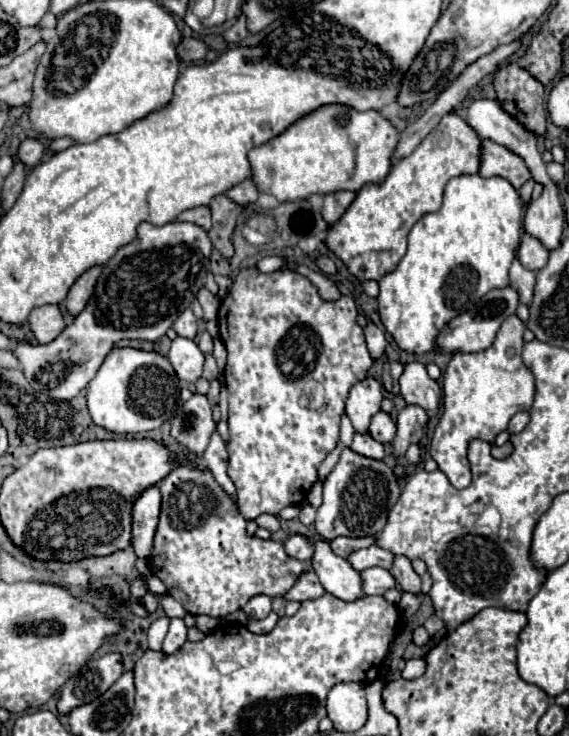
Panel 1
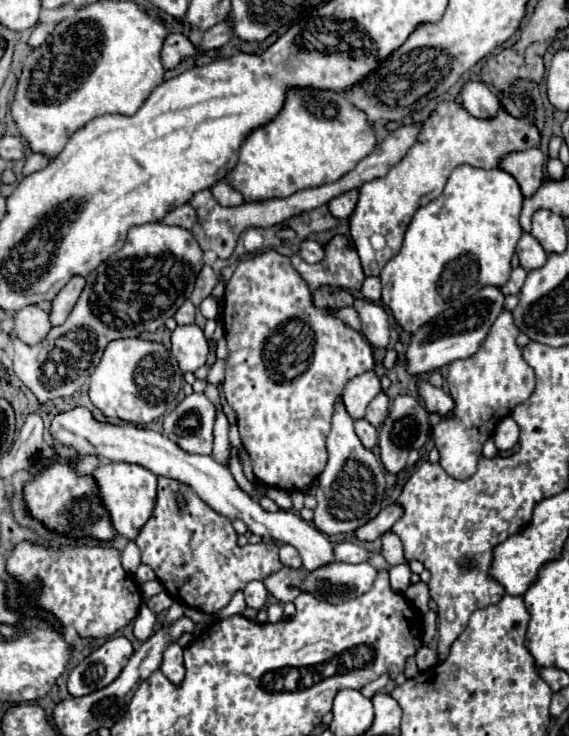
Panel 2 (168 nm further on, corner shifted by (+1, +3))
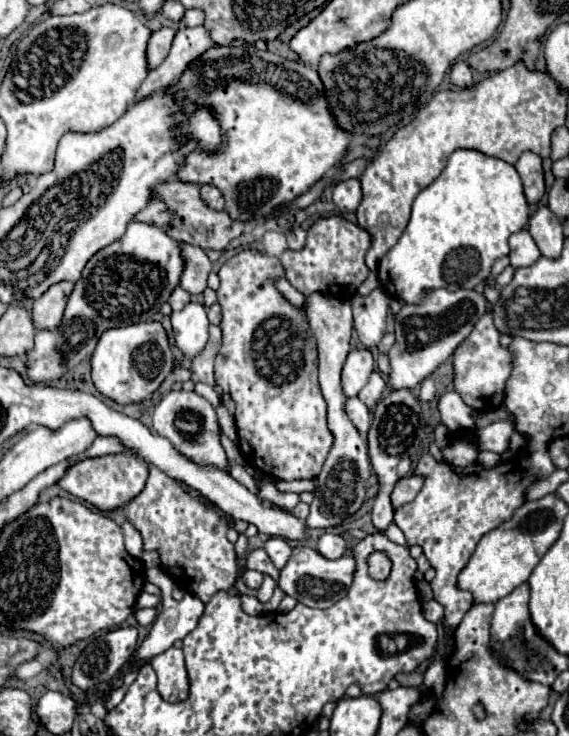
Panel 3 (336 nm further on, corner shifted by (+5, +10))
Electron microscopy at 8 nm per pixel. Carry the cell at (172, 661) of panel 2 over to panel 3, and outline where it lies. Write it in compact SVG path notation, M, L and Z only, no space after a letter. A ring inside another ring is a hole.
M168 648L152 662L158 676L158 690L164 700L180 702L188 698L188 674L184 668L184 654L180 648Z

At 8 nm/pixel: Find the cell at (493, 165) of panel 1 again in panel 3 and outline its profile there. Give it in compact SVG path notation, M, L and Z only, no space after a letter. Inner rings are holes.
M522 152L518 162L514 164L518 170L522 184L524 184L524 194L530 204L540 202L544 196L544 174L542 174L542 158L534 152Z

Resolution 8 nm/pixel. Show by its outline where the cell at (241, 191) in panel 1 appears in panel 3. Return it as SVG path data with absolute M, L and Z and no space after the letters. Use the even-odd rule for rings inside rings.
M204 184L204 186L200 188L200 194L202 194L204 202L206 202L210 208L214 208L214 210L222 210L222 208L224 208L224 196L222 196L222 192L220 192L218 188L214 188L214 186L210 186L210 184Z

